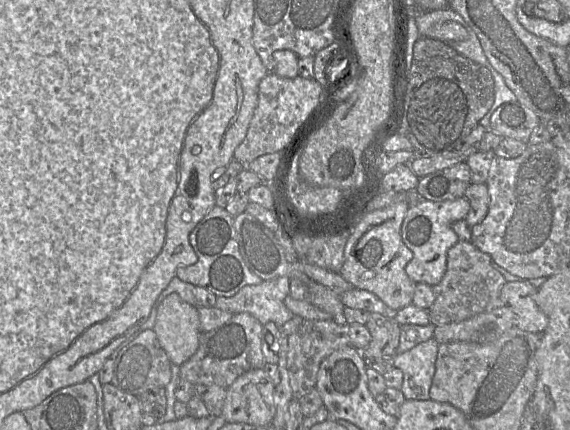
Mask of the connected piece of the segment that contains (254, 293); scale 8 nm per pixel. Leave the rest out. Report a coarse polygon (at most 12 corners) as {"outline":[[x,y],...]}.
{"outline":[[289,277],[246,285],[216,297],[220,310],[249,313],[262,325],[282,326]]}

